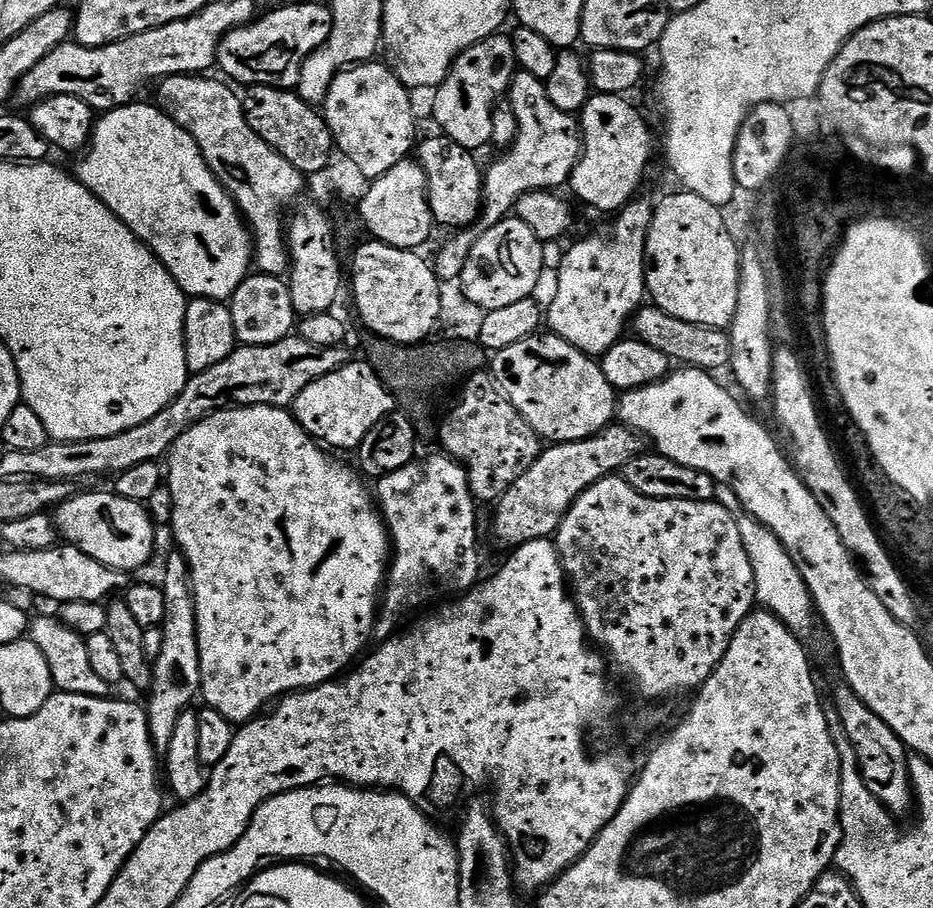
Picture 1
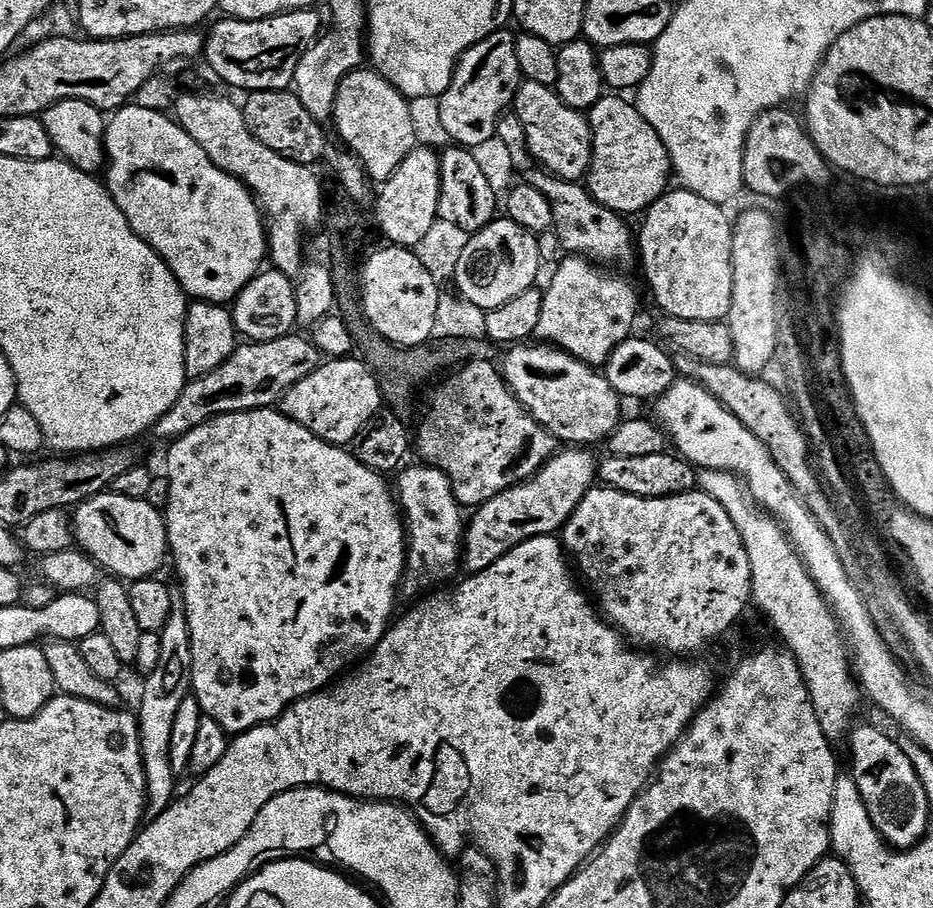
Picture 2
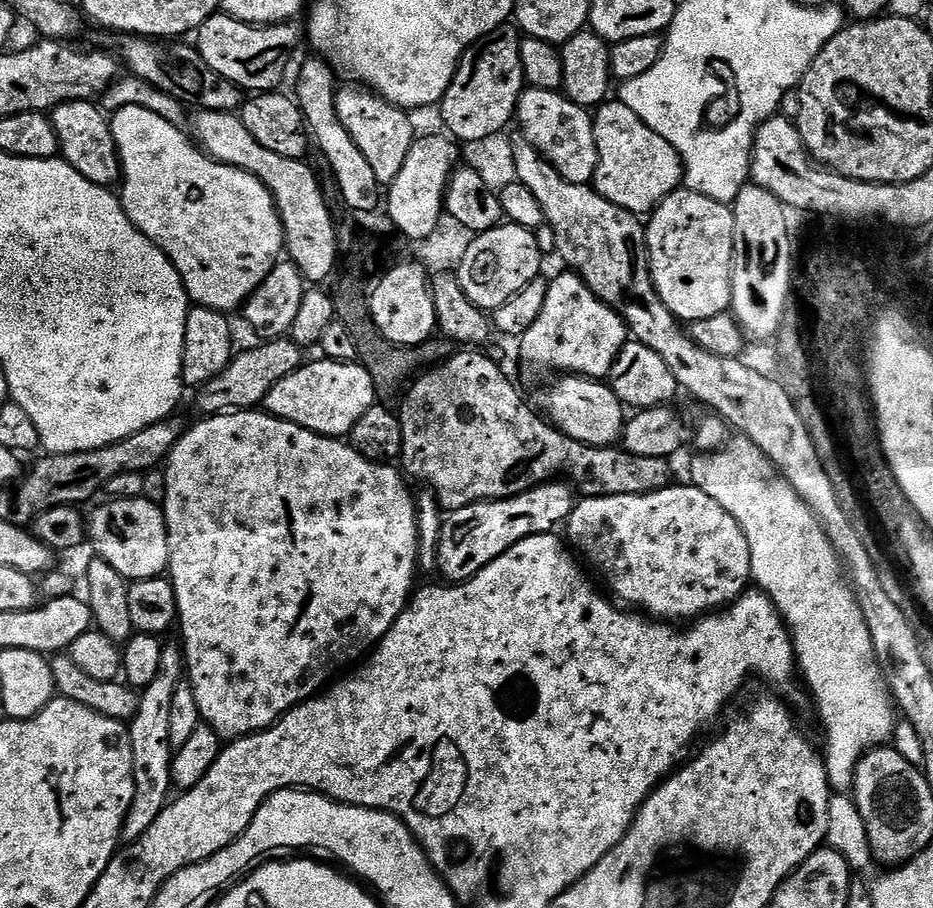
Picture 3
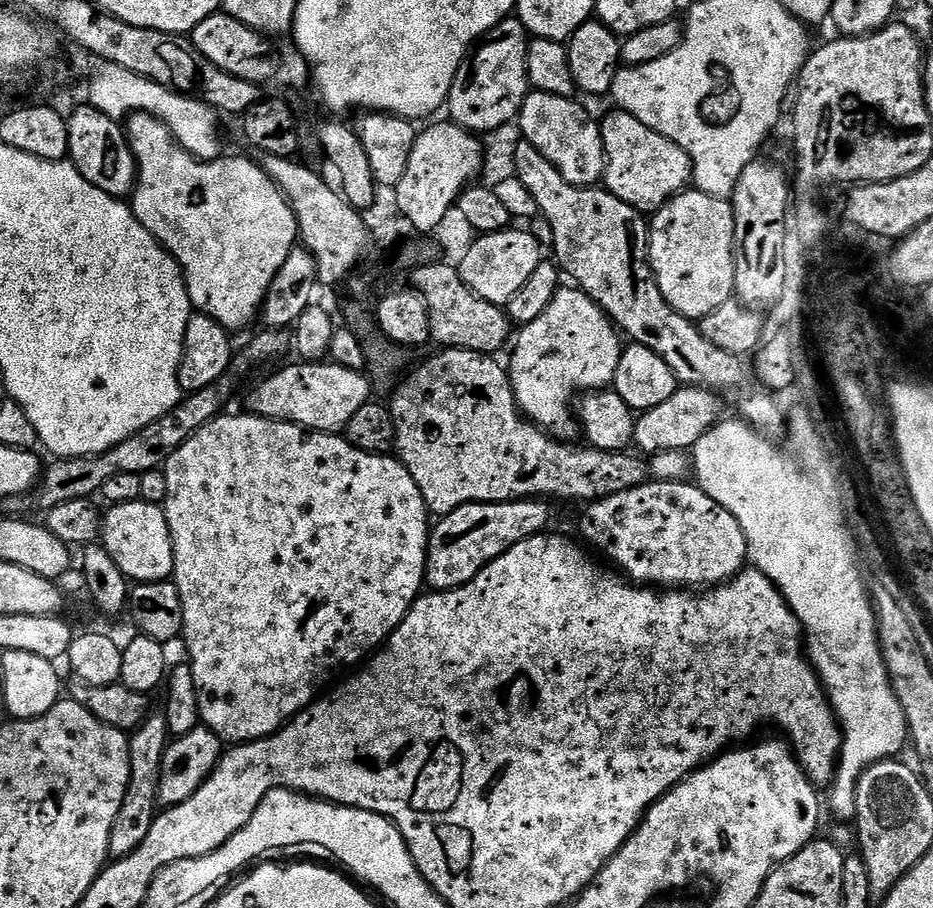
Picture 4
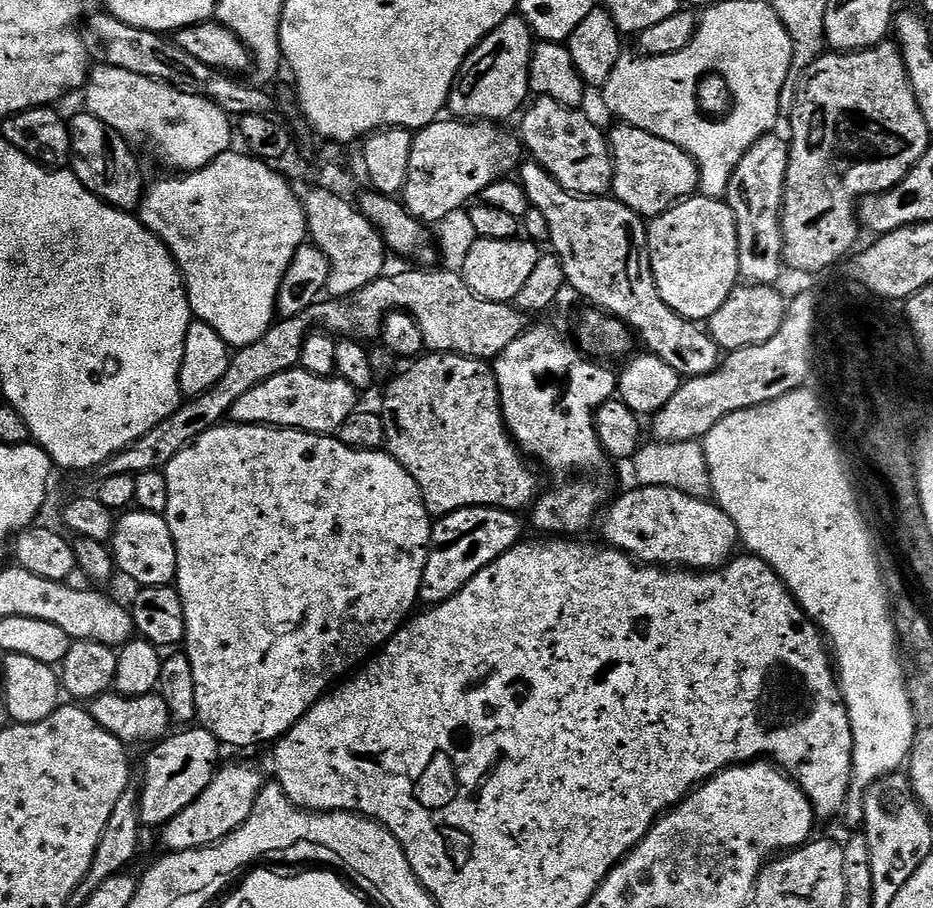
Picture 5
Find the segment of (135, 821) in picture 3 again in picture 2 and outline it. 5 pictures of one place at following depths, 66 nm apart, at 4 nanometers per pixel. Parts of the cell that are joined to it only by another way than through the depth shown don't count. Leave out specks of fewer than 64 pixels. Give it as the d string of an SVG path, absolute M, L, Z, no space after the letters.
M183 603L172 605L170 618L166 618L166 626L160 634L160 653L158 666L143 681L144 693L140 696L140 749L142 750L142 766L148 783L148 807L146 816L149 821L156 820L177 799L176 784L178 778L170 766L170 737L174 730L174 717L182 702L192 695L192 643L190 642L190 626L184 613Z

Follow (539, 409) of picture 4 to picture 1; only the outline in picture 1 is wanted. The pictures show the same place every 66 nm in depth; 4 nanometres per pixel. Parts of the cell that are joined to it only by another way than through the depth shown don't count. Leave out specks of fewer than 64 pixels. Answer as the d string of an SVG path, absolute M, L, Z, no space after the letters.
M634 198L625 208L615 213L608 232L601 236L588 236L577 244L568 244L561 268L555 273L556 293L552 296L552 305L546 308L546 324L551 335L561 336L570 346L582 350L587 356L603 358L625 335L624 327L629 327L630 321L640 311L646 300L646 285L644 283L644 251L646 238L650 230L653 201Z

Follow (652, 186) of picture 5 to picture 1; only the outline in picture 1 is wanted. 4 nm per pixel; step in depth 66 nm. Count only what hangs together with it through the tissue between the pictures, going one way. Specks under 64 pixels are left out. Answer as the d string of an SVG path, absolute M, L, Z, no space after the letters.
M593 94L578 114L582 151L572 171L570 189L584 204L615 214L637 195L652 160L652 132L644 116L624 96Z

